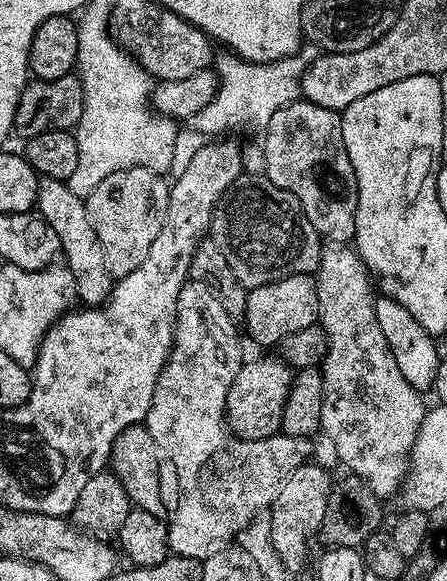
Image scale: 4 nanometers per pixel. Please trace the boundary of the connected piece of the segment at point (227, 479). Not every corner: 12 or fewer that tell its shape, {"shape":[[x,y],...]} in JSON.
{"shape":[[192,280],[143,423],[204,560],[268,511],[308,438],[238,438],[234,315]]}

